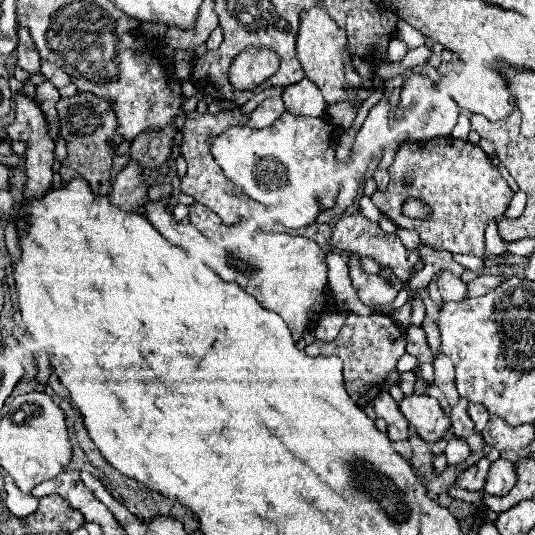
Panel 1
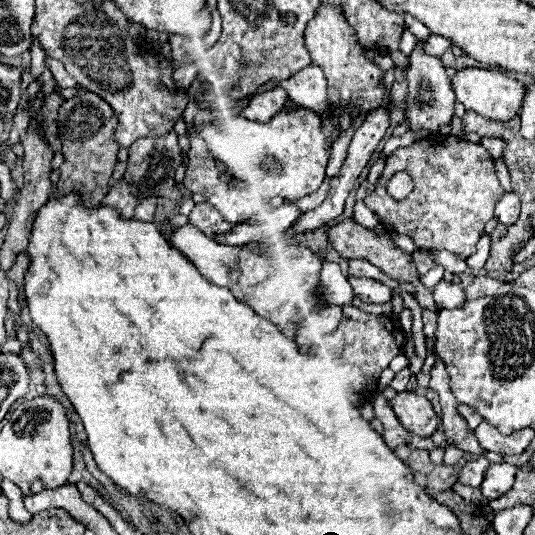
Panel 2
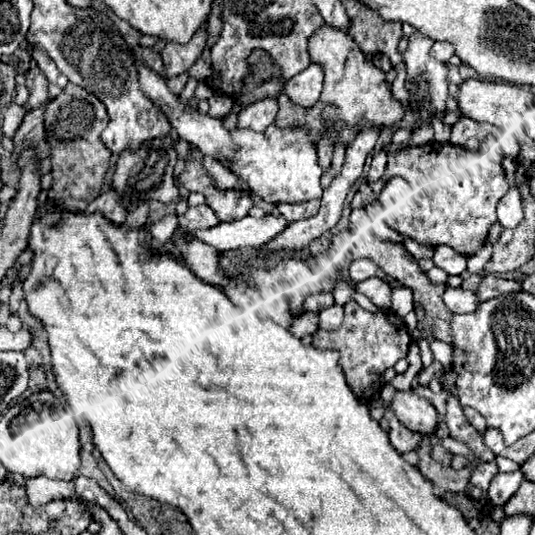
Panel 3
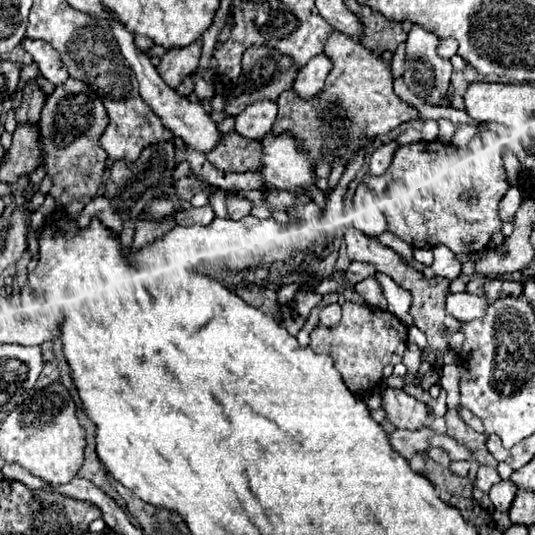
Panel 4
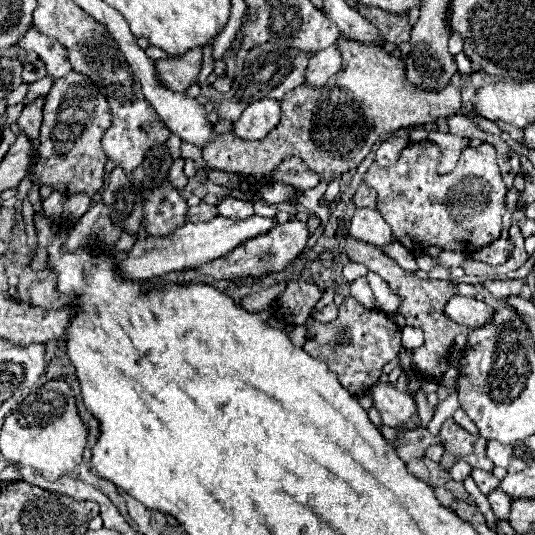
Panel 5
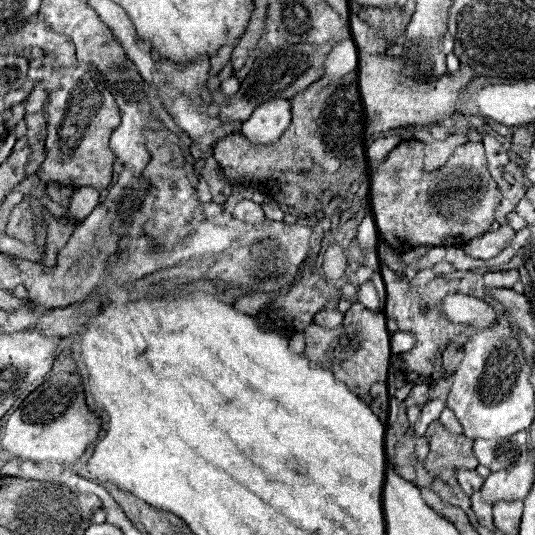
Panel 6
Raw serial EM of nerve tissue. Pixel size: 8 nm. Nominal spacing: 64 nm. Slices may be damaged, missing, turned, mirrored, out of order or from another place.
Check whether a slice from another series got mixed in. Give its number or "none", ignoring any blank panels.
none

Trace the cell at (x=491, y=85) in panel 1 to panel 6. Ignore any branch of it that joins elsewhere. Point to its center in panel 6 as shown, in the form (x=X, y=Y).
(x=516, y=105)

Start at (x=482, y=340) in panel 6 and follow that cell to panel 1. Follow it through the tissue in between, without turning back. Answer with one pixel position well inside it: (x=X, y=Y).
(x=506, y=344)

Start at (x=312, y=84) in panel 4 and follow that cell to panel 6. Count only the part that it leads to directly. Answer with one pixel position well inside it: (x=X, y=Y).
(x=342, y=60)

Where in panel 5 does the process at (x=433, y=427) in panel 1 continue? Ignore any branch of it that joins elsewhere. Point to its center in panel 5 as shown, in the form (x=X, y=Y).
(x=397, y=408)

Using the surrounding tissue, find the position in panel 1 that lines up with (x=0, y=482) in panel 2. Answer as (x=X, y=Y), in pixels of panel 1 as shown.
(x=0, y=471)

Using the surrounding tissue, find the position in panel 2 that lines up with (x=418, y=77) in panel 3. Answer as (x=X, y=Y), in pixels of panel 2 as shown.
(x=421, y=70)

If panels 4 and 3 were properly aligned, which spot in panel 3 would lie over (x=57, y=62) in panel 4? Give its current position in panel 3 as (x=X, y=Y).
(x=57, y=64)

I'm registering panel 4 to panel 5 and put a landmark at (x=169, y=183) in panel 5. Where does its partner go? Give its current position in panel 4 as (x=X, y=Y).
(x=165, y=184)

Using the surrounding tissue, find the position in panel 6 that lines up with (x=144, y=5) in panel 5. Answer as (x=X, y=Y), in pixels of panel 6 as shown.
(x=150, y=4)

